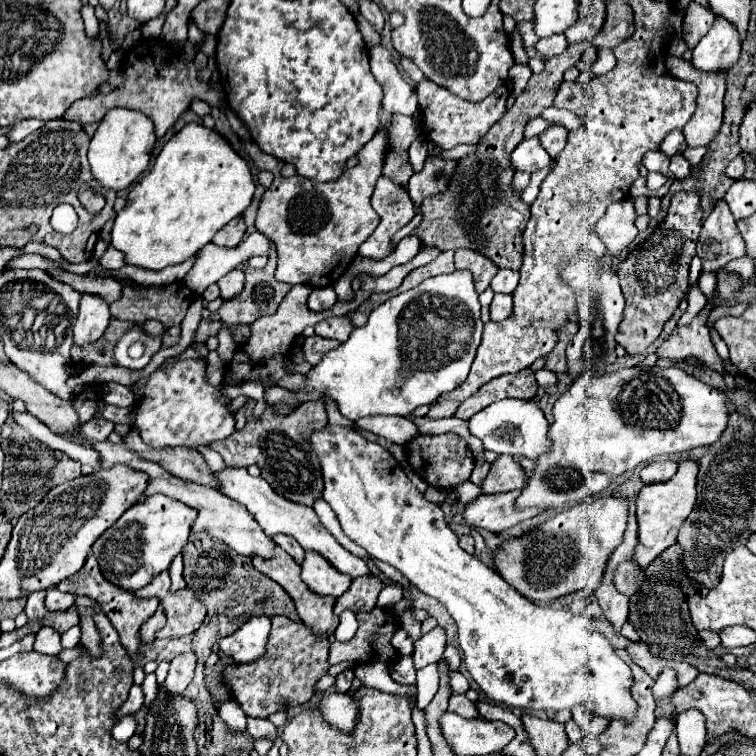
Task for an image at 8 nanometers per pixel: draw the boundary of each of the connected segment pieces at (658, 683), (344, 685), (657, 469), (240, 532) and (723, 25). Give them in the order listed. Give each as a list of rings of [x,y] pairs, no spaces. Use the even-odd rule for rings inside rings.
[[[665,670],[657,680],[655,680],[655,686],[653,686],[653,696],[655,700],[661,700],[665,696],[669,696],[671,692],[677,690],[677,680],[675,680],[675,672],[673,670]]]
[[[351,670],[341,672],[341,674],[337,676],[337,682],[335,682],[337,692],[349,692],[349,688],[351,688],[351,680],[353,680],[353,678],[355,678],[355,674],[353,674]]]
[[[665,460],[665,462],[653,462],[641,470],[641,480],[645,484],[657,484],[667,482],[677,472],[677,462]]]
[[[99,442],[99,444],[93,444],[91,448],[95,448],[99,454],[101,454],[101,466],[103,468],[109,468],[113,464],[127,464],[135,470],[143,470],[149,474],[151,482],[147,486],[147,492],[145,496],[151,496],[151,494],[165,494],[165,496],[171,496],[175,500],[181,500],[183,504],[191,506],[191,508],[197,508],[199,510],[199,516],[197,520],[193,522],[193,532],[205,532],[205,534],[211,534],[213,538],[219,538],[223,540],[229,548],[233,548],[237,554],[243,554],[243,556],[259,556],[259,558],[271,558],[275,554],[275,548],[277,544],[273,542],[271,536],[267,536],[257,520],[247,512],[247,508],[243,508],[239,502],[231,500],[229,496],[221,494],[219,490],[215,488],[207,488],[203,484],[195,484],[191,480],[181,480],[177,476],[171,476],[167,470],[163,470],[159,464],[155,462],[149,462],[149,460],[143,460],[139,458],[135,452],[131,452],[129,448],[125,448],[125,444],[111,444],[111,442]]]
[[[715,16],[715,22],[707,36],[699,40],[693,50],[693,66],[699,70],[729,70],[741,52],[741,38],[729,20],[723,16]]]

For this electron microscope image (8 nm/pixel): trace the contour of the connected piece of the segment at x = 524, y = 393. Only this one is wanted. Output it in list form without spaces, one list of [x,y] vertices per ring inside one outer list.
[[[525,368],[523,372],[517,372],[517,374],[503,374],[491,382],[487,382],[483,388],[479,388],[479,392],[475,392],[465,402],[461,402],[455,416],[469,420],[479,410],[483,410],[489,404],[503,400],[503,398],[531,400],[537,394],[537,388],[539,386],[535,380],[535,372],[531,368]]]

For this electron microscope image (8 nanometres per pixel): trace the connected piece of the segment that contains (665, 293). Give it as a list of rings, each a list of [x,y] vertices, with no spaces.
[[[677,192],[671,198],[667,218],[659,224],[655,234],[647,238],[647,242],[639,250],[633,250],[625,262],[619,264],[619,282],[621,282],[621,290],[625,294],[627,304],[625,304],[625,318],[619,326],[615,340],[627,350],[627,354],[635,356],[635,354],[647,352],[647,348],[661,334],[663,324],[673,316],[683,294],[689,290],[689,264],[691,264],[691,258],[695,256],[695,244],[697,244],[697,236],[701,230],[701,218],[703,214],[701,214],[701,204],[699,204],[699,194],[697,192]]]

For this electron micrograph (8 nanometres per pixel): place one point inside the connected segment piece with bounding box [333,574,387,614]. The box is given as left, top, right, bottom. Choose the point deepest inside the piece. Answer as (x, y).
(362, 593)

